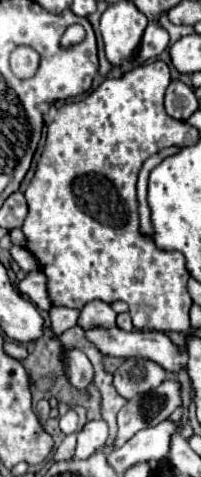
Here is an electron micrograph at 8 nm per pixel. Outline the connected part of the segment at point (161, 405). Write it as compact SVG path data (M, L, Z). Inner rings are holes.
M173 378L165 380L155 390L131 398L117 414L119 432L115 446L125 444L139 430L167 420L179 406L181 406L181 384Z

